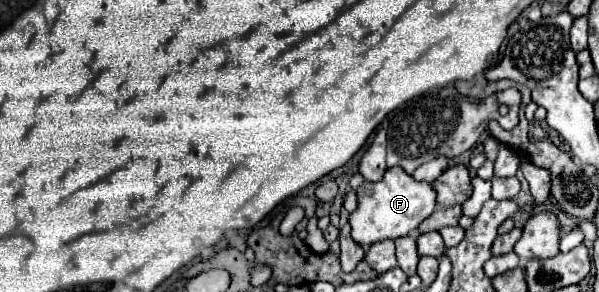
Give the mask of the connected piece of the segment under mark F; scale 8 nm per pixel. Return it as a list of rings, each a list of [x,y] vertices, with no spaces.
[[[389,168],[381,182],[363,182],[357,188],[359,208],[349,216],[351,238],[361,246],[371,246],[379,240],[395,240],[409,236],[437,208],[437,192],[429,182],[417,182],[403,168]]]

